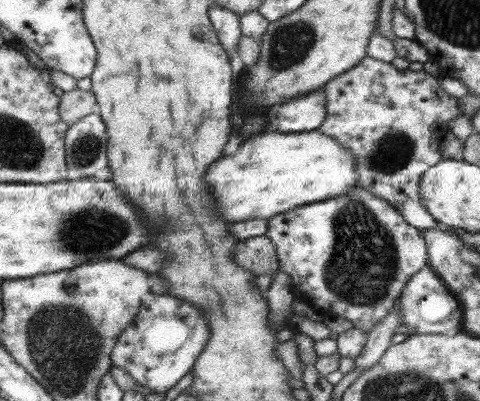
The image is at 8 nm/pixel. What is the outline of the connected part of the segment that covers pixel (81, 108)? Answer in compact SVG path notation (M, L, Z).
M75 88L59 97L57 113L66 126L72 126L80 117L95 111L95 96L91 91Z

